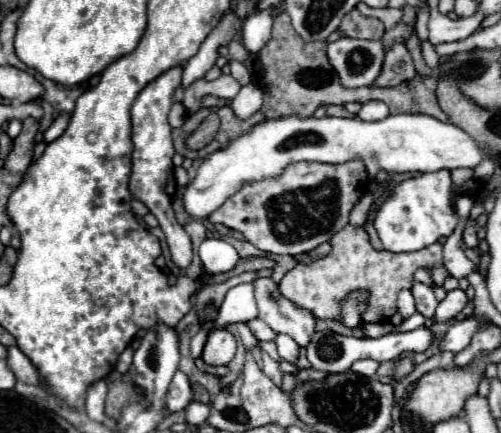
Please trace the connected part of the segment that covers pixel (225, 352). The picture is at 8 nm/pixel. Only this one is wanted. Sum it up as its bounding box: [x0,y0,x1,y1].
[202,329,236,367]

